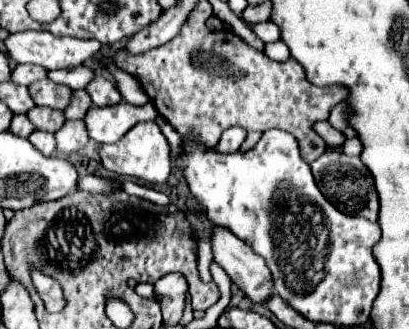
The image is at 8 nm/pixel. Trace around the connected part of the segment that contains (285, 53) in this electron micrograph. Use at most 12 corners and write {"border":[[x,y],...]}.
{"border":[[283,41],[265,43],[265,53],[273,61],[291,57]]}

